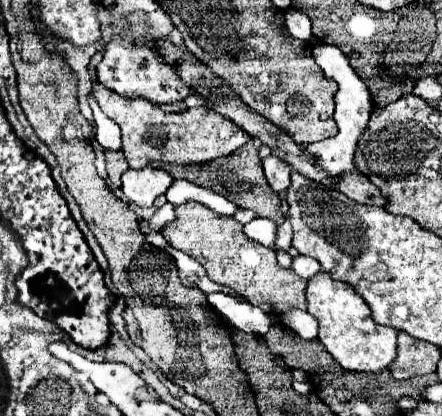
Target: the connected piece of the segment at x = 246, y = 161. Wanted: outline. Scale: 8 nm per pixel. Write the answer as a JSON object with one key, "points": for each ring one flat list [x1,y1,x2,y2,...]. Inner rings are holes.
{"points":[[251,143,241,145,233,155,227,155,225,159,215,159,213,163,205,163,201,167,193,165,193,167,177,167,177,165,161,165,165,171,169,171,169,175,173,175,173,179,185,179,191,181,199,187,211,189,213,193,219,193,223,197,227,197,229,201,233,201,237,207,241,209,251,209,257,217,267,217,271,221,275,221,275,225,281,225,285,221,283,213,281,213,281,199,279,195,269,187,265,175,263,175,263,167,261,167,261,159,257,155,257,149]]}

